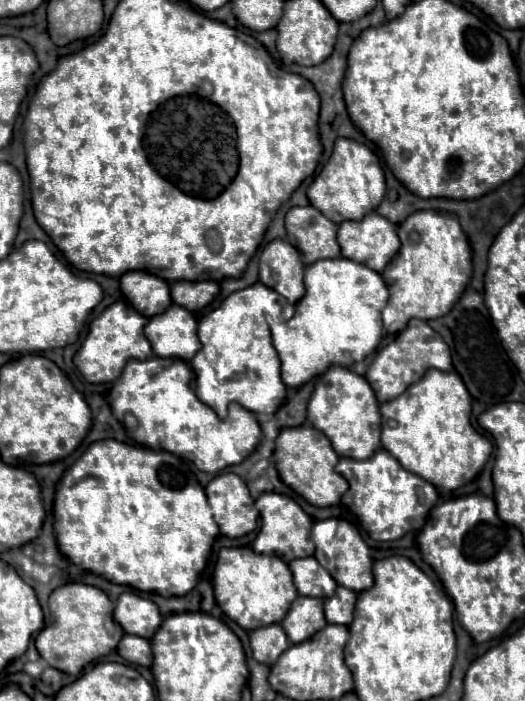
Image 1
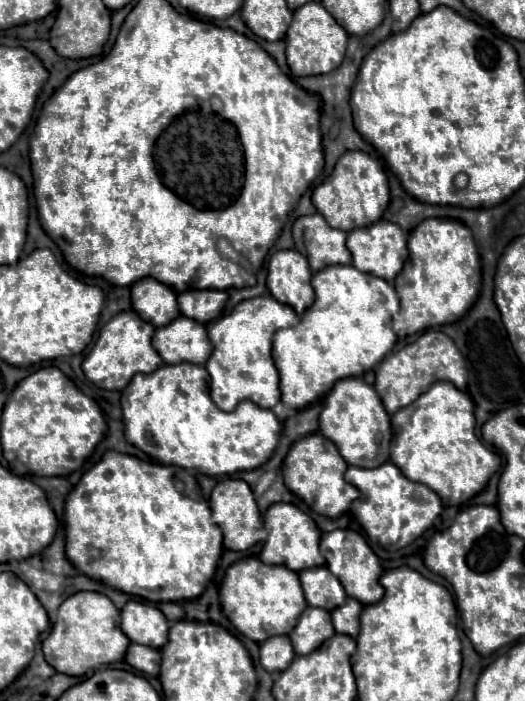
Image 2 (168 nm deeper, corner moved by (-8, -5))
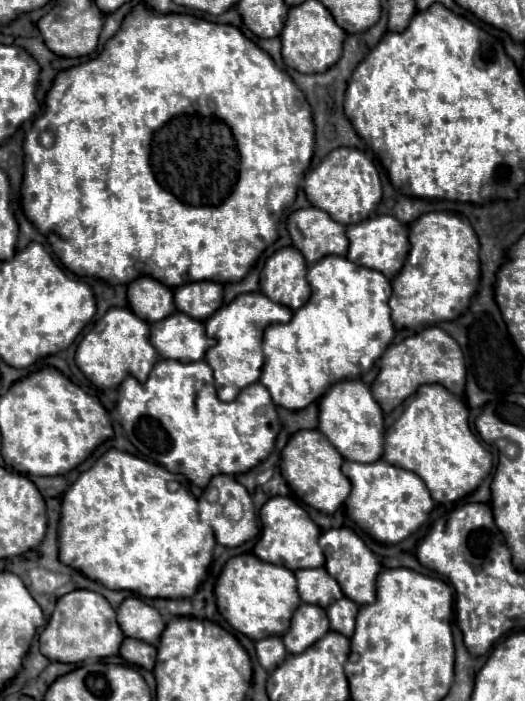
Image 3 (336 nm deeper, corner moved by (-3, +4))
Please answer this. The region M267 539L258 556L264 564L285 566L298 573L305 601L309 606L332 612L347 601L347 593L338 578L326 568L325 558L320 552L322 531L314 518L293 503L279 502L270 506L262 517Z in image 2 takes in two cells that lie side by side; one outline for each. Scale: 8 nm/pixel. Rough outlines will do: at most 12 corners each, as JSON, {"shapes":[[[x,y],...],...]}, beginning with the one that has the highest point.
{"shapes":[[[297,505],[263,513],[258,558],[295,573],[326,565],[322,531]],[[326,565],[298,572],[309,606],[332,612],[347,593]]]}

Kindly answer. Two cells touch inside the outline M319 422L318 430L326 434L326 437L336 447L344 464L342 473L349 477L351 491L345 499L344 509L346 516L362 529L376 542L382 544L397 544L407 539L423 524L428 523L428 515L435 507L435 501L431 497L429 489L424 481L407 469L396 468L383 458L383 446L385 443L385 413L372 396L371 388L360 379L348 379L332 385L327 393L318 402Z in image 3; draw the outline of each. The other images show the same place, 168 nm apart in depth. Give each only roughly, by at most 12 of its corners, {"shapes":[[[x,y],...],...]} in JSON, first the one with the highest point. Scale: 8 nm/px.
{"shapes":[[[360,379],[318,402],[318,430],[344,460],[383,458],[385,413]],[[344,460],[346,516],[401,543],[436,504],[416,473]]]}

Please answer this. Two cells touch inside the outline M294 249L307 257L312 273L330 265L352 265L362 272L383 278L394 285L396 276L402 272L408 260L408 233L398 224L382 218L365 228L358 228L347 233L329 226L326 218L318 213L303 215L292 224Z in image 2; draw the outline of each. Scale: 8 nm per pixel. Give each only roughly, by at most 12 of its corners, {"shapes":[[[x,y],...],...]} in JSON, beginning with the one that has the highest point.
{"shapes":[[[303,215],[292,225],[294,249],[312,273],[352,265],[348,233],[323,215]],[[382,218],[352,230],[352,266],[394,285],[408,233]]]}

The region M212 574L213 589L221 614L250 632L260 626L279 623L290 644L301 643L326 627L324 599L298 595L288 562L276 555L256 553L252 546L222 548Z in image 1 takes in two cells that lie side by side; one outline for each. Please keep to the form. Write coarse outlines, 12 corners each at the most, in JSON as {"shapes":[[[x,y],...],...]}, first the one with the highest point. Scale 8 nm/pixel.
{"shapes":[[[222,548],[210,587],[248,632],[283,621],[298,596],[288,562]],[[298,595],[280,624],[290,644],[327,625],[324,599]]]}

